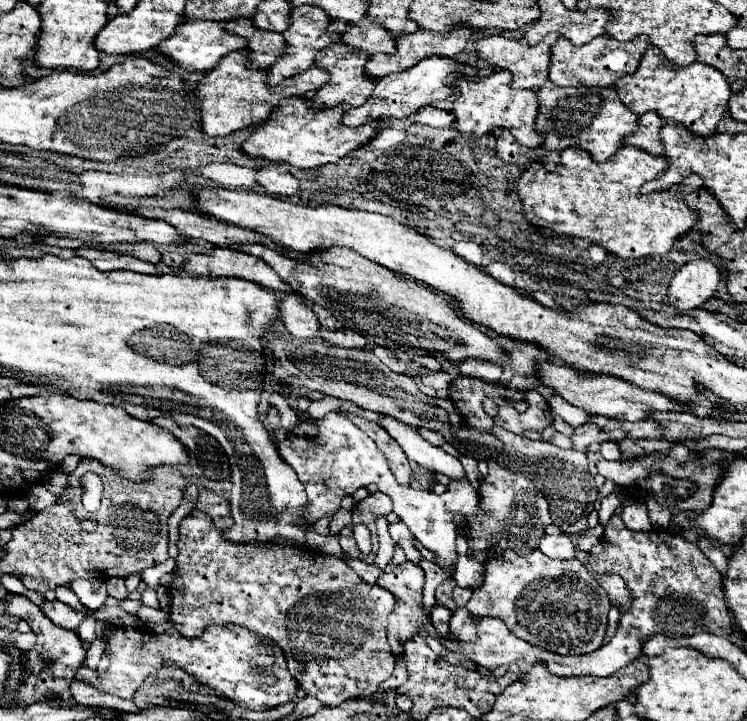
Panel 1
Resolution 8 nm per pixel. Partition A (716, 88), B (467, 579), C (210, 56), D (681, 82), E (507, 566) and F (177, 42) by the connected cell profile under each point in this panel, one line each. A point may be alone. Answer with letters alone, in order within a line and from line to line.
A D
B
C F
E

